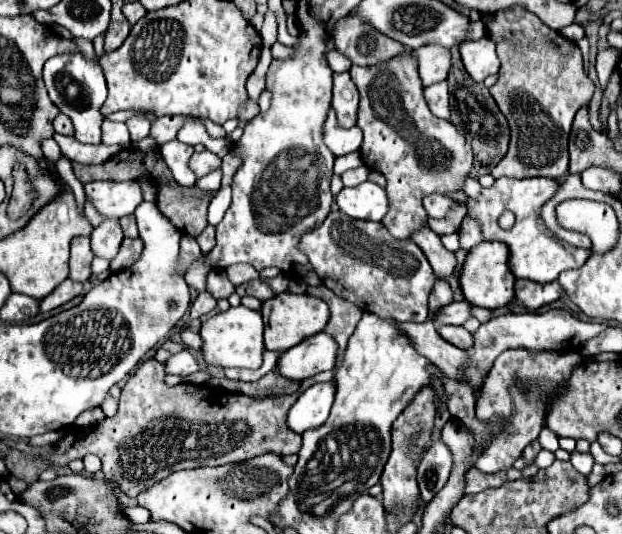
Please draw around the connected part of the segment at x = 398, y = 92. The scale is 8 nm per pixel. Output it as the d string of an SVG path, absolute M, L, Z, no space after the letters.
M408 53L394 57L394 61L386 65L352 65L350 75L360 91L358 127L364 133L360 147L362 161L368 169L380 171L388 181L386 193L390 197L390 213L386 213L382 223L396 239L410 239L428 225L422 197L462 191L474 161L470 143L450 121L442 121L430 113L418 69Z

